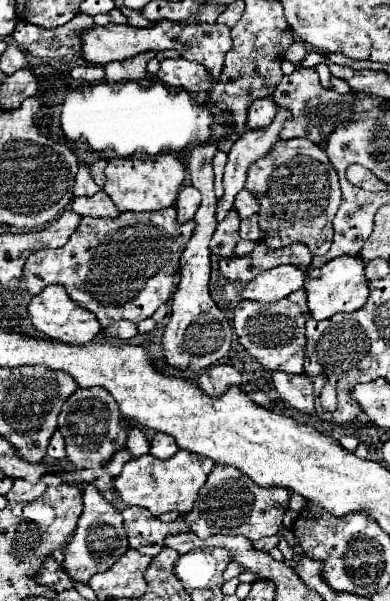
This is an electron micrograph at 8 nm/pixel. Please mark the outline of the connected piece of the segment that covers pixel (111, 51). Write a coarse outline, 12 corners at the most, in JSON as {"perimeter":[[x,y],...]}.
{"perimeter":[[159,21],[79,33],[89,63],[175,49],[217,79],[229,29]]}

